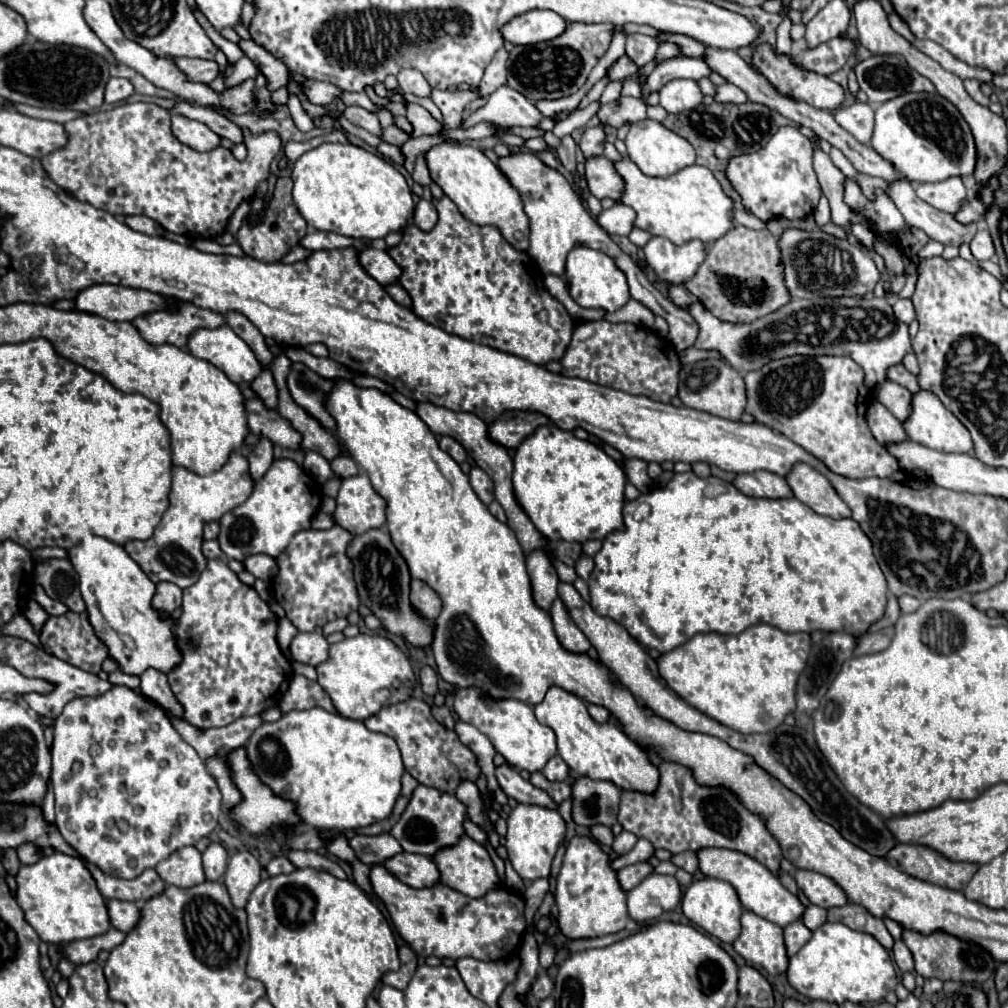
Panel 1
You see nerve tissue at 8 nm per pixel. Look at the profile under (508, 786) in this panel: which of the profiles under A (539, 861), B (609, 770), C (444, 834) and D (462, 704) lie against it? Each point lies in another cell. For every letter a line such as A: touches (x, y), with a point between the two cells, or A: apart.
A: touches (538, 805)
B: apart
C: apart
D: touches (511, 766)

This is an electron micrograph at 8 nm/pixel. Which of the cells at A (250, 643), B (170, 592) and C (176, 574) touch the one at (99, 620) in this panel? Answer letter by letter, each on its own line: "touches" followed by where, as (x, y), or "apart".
A: touches (178, 648)
B: touches (154, 605)
C: touches (139, 565)

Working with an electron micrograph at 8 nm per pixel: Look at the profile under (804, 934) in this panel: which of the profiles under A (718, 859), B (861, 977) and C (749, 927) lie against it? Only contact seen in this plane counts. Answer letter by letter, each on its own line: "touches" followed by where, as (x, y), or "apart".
A: touches (791, 922)
B: touches (802, 945)
C: touches (784, 943)

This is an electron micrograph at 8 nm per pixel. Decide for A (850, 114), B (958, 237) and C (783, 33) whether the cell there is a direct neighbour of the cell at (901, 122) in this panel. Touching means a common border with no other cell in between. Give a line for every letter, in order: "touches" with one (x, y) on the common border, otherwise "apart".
A: touches (873, 125)
B: touches (907, 180)
C: apart

